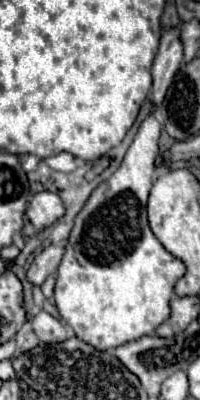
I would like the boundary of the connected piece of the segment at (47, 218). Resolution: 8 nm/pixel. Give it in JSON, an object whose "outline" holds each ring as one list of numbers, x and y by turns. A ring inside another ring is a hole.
{"outline":[[39,192,31,198,29,208,27,208,27,218,37,230,49,228,55,220,59,220,65,214,65,206,61,198,53,192]]}

